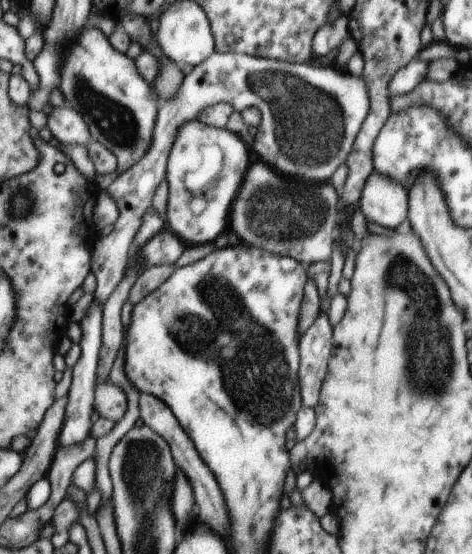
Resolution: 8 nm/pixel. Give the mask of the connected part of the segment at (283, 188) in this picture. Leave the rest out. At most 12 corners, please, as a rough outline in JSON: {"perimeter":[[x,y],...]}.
{"perimeter":[[255,158],[230,231],[306,269],[331,262],[339,196]]}

